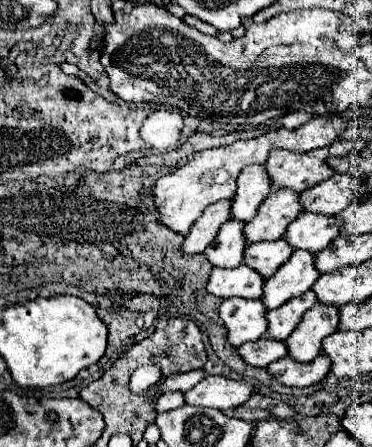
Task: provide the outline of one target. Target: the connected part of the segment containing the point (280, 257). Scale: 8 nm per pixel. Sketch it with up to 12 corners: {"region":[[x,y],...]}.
{"region":[[285,240],[249,244],[245,264],[269,278],[293,248]]}

